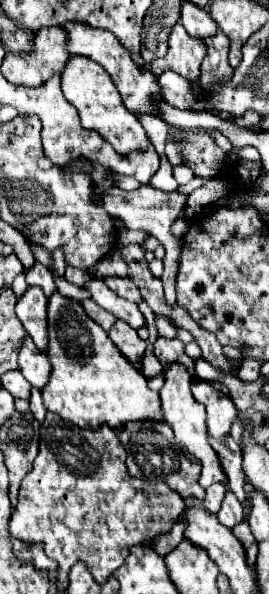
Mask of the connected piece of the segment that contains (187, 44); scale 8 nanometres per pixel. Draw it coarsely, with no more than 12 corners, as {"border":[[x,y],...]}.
{"border":[[176,23],[168,55],[144,65],[160,75],[174,71],[198,81],[206,45]]}

